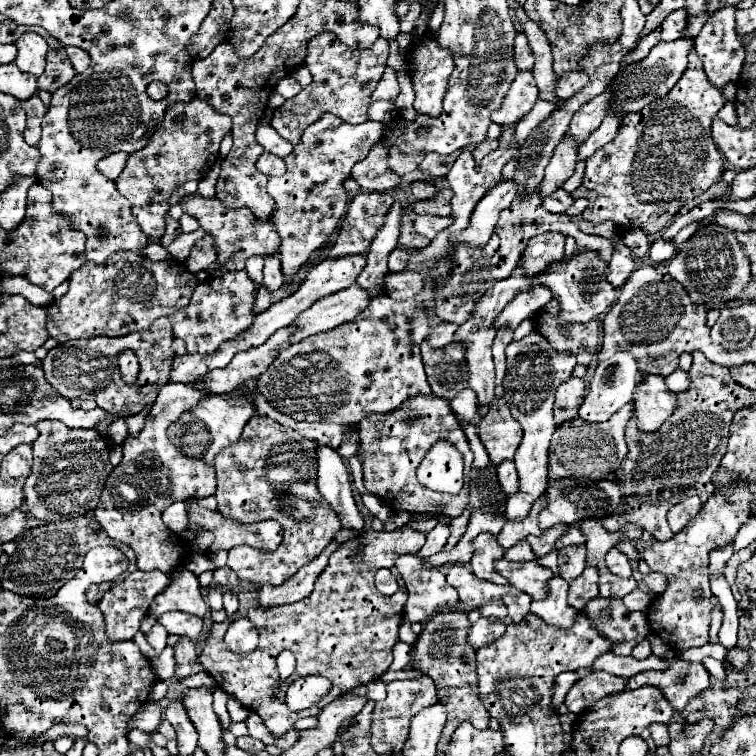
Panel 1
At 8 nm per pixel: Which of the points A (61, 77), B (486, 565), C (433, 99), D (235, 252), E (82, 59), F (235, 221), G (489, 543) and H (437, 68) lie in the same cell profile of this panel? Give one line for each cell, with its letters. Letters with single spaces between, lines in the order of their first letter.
A
B G
C H
D F
E

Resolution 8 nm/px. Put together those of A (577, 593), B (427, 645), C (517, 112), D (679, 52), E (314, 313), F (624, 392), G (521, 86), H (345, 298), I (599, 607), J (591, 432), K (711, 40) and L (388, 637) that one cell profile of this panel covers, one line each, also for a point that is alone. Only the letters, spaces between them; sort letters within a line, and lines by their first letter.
A
B
C G
D
E H
F
I
J
K
L

